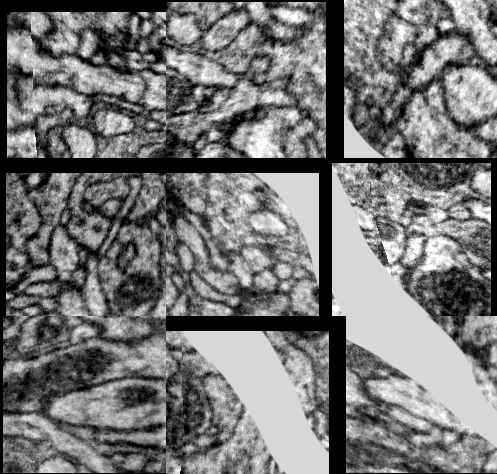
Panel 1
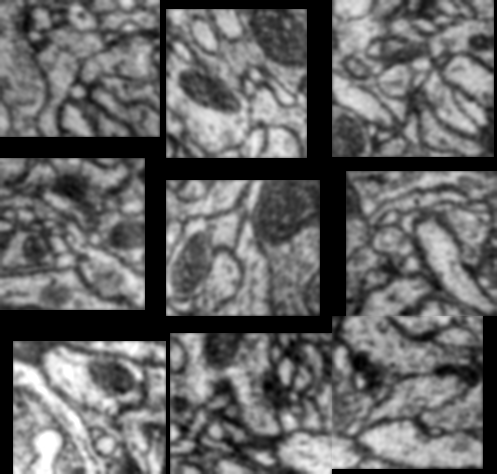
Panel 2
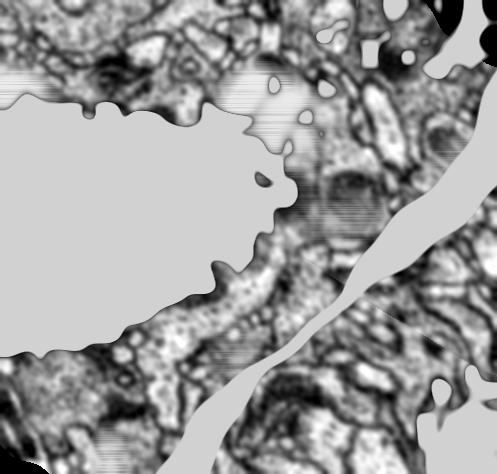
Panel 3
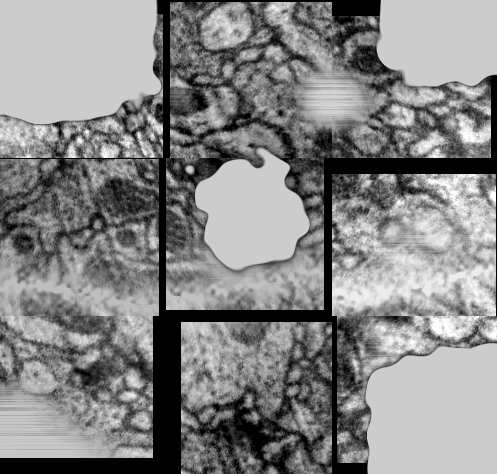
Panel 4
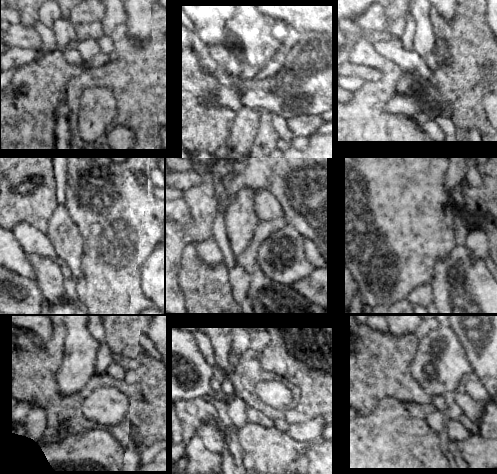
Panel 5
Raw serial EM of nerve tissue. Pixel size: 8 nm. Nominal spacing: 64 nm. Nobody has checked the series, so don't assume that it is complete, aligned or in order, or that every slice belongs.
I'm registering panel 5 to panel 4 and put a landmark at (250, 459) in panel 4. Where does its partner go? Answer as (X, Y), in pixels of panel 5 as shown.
(428, 65)

